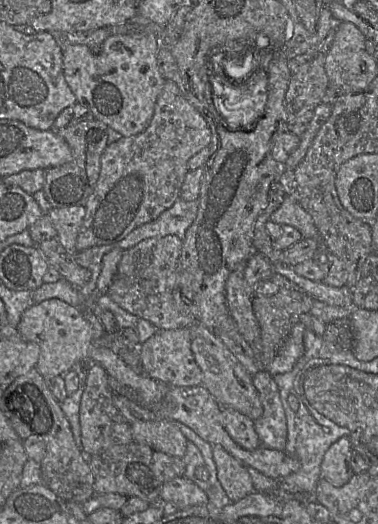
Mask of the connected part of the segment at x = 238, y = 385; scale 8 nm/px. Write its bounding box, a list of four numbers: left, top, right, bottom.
[189,322,263,421]

